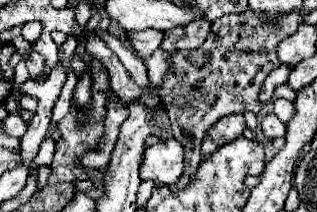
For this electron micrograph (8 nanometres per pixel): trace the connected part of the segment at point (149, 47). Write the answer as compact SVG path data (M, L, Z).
M149 29L149 31L129 31L127 33L127 41L129 47L143 59L147 59L149 55L153 55L159 49L159 43L163 39L163 33L157 29Z

